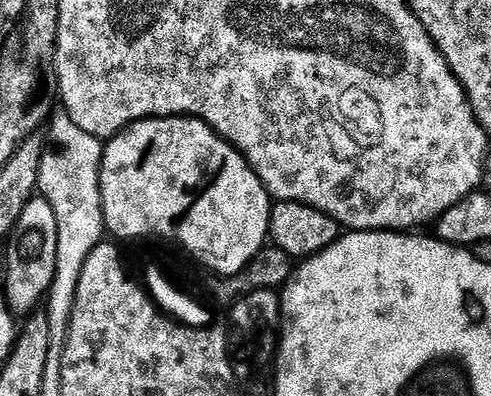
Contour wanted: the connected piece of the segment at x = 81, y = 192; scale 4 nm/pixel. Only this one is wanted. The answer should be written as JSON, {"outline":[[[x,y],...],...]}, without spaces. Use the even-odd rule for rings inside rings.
{"outline":[[[67,114],[53,115],[47,130],[48,145],[45,146],[44,153],[40,152],[38,156],[38,192],[41,197],[48,200],[57,216],[58,230],[64,239],[64,256],[80,256],[80,252],[90,248],[89,241],[84,239],[95,234],[95,224],[98,224],[100,166],[104,159],[104,144],[97,137],[79,128]]]}

